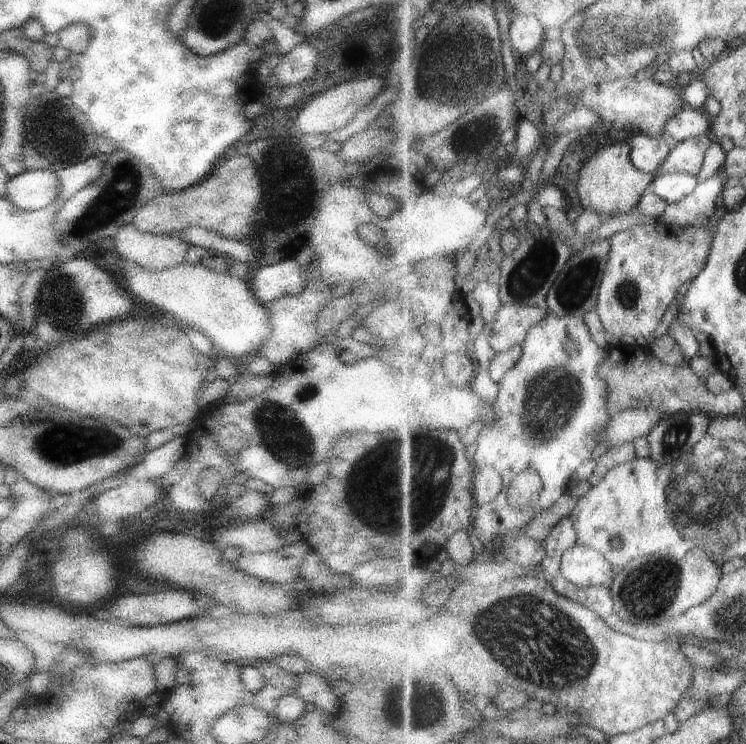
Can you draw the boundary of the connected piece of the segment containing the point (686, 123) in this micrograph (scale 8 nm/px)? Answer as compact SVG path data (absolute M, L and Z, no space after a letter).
M686 106L669 124L666 124L663 134L671 136L680 142L693 137L707 135L712 126L713 118L706 112Z

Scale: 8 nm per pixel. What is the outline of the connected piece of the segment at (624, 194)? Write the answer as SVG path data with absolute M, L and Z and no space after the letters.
M629 140L618 144L602 145L579 170L579 176L573 185L575 199L582 209L594 210L605 219L633 211L639 207L644 194L653 187L657 174L639 170L634 164L632 146Z

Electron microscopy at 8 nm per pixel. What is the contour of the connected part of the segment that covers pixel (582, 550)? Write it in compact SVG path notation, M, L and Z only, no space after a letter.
M578 544L564 554L561 568L561 574L580 587L606 587L616 578L614 566L604 554Z

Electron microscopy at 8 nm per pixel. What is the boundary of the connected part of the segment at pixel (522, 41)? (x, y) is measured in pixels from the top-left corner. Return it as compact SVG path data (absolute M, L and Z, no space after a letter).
M513 16L510 38L513 50L522 57L540 51L546 42L547 29L536 16Z

